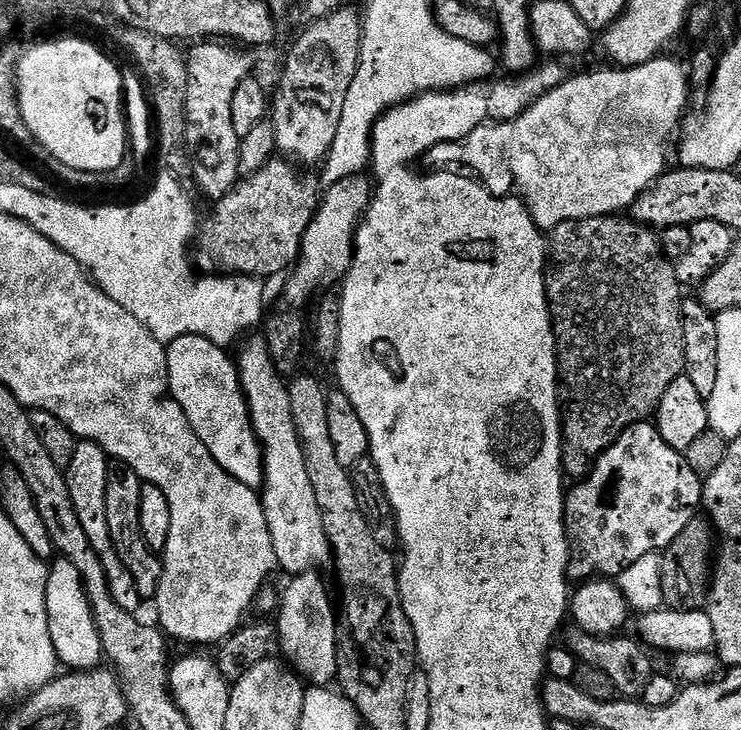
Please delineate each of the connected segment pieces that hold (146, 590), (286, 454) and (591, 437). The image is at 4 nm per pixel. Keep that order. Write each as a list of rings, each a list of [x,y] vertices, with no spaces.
[[[119,462],[109,463],[106,478],[106,518],[110,525],[110,542],[114,542],[114,550],[118,550],[118,559],[130,578],[134,578],[134,586],[138,590],[141,601],[155,601],[158,586],[162,582],[164,573],[163,559],[149,546],[142,534],[142,490],[144,481],[138,473],[130,470],[130,466]]]
[[[252,334],[239,345],[238,367],[240,385],[248,403],[248,413],[252,425],[264,446],[264,482],[262,499],[266,526],[270,526],[270,542],[274,542],[274,554],[277,565],[285,568],[288,574],[299,574],[312,569],[323,569],[323,564],[331,565],[332,547],[328,545],[326,530],[322,526],[322,510],[318,510],[318,498],[314,498],[314,486],[310,486],[310,477],[306,475],[306,458],[302,454],[302,442],[298,442],[298,430],[294,430],[294,413],[290,411],[289,381],[281,376],[274,366],[268,344],[263,335]]]
[[[624,214],[595,216],[589,220],[562,222],[546,236],[546,294],[556,339],[556,366],[560,385],[560,437],[564,439],[564,475],[579,482],[592,472],[592,465],[631,424],[645,423],[662,402],[662,394],[670,390],[670,382],[684,375],[684,327],[680,317],[682,286],[676,277],[676,265],[664,256],[661,237],[646,224]]]

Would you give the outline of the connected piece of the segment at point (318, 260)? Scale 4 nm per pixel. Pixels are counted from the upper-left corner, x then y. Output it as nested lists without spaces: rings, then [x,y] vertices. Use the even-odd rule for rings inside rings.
[[[361,174],[342,178],[342,182],[334,182],[334,186],[327,188],[321,195],[314,218],[300,243],[300,258],[294,265],[294,271],[287,277],[288,300],[292,303],[289,305],[300,306],[296,304],[306,303],[315,292],[320,294],[331,289],[335,280],[336,283],[343,281],[352,264],[356,230],[368,211],[373,191],[373,181],[367,175]]]

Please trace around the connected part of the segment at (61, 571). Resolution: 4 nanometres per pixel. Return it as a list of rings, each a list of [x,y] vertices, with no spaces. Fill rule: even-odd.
[[[57,557],[50,565],[46,584],[47,625],[54,643],[56,657],[61,665],[73,671],[88,671],[97,667],[104,658],[101,638],[97,632],[90,602],[86,597],[81,574],[74,564]]]

